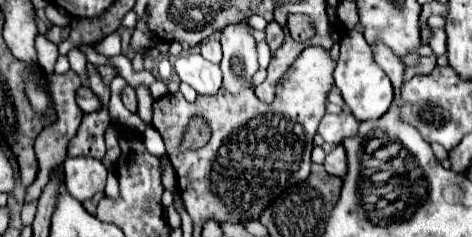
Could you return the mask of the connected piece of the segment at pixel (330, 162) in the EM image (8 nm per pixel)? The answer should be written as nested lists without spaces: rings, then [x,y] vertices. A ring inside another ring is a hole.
[[[336,145],[332,151],[328,151],[322,165],[324,165],[324,169],[330,175],[342,177],[346,173],[346,153],[344,153],[344,147],[342,145]]]

